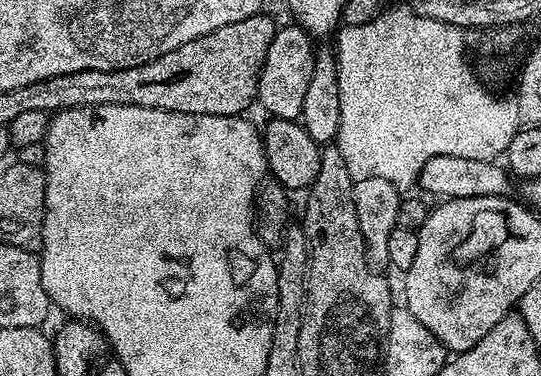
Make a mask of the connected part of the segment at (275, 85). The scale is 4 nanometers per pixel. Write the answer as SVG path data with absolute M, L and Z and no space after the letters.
M297 23L282 25L275 31L271 46L268 47L263 69L258 77L257 104L263 105L270 112L271 118L279 117L285 121L298 121L304 107L304 94L308 91L308 82L312 80L315 42L309 33Z

